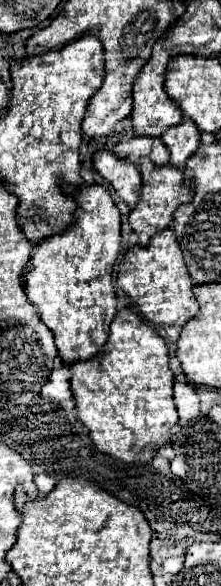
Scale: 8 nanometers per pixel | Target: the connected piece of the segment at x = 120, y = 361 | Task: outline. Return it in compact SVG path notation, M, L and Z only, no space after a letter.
M120 311L112 325L108 343L88 361L70 365L72 395L78 419L90 429L94 445L126 463L148 463L156 447L166 445L178 423L172 399L174 373L168 367L168 347L154 327L132 311Z

